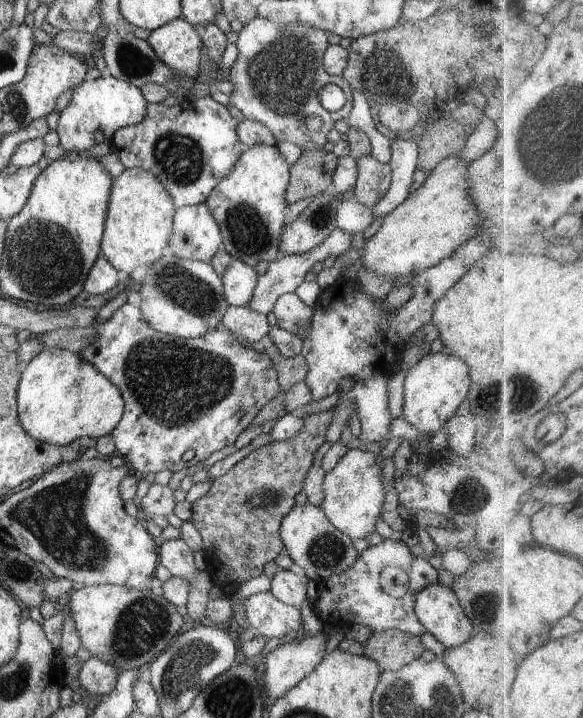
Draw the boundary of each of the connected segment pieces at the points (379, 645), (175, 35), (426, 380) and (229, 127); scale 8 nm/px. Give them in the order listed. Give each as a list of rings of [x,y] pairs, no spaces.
[[[398,629],[373,632],[364,645],[364,656],[386,671],[402,668],[420,658],[425,650],[421,636]]]
[[[180,17],[153,30],[146,42],[172,70],[195,80],[199,76],[203,40],[186,19]]]
[[[445,350],[424,355],[406,374],[403,384],[403,419],[431,437],[456,414],[470,390],[469,366],[464,360]]]
[[[209,94],[206,97],[201,98],[188,98],[184,101],[174,101],[169,102],[168,104],[162,103],[148,103],[147,113],[144,117],[144,120],[141,120],[138,124],[128,125],[122,128],[119,128],[112,137],[111,146],[112,151],[118,153],[118,158],[121,160],[122,164],[126,169],[131,168],[143,168],[148,172],[152,172],[160,182],[165,186],[165,189],[169,192],[169,195],[172,197],[174,206],[176,209],[185,206],[194,206],[200,203],[206,202],[207,198],[211,195],[211,192],[215,189],[215,186],[225,177],[229,175],[229,172],[232,172],[232,169],[235,167],[238,157],[247,149],[245,144],[240,142],[240,139],[237,135],[237,126],[238,120],[232,116],[228,107],[218,103],[216,100],[212,99]]]

